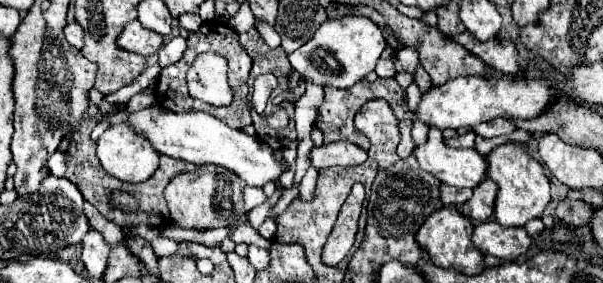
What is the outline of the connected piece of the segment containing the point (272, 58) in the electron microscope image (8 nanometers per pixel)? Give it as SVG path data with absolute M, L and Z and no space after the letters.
M255 28L243 32L239 36L239 42L247 50L247 54L253 58L253 68L251 68L249 82L253 82L259 74L267 74L267 72L273 72L277 76L283 74L283 78L287 76L291 66L289 66L289 60L285 56L283 48L275 48L275 50L269 48Z

